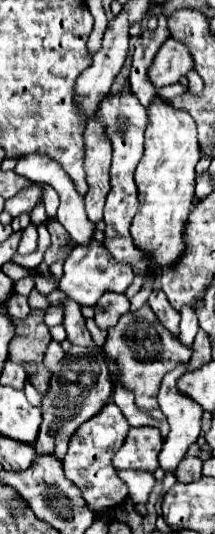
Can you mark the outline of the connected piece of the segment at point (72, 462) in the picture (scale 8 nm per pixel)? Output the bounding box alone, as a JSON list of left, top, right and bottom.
[63,400,129,512]

